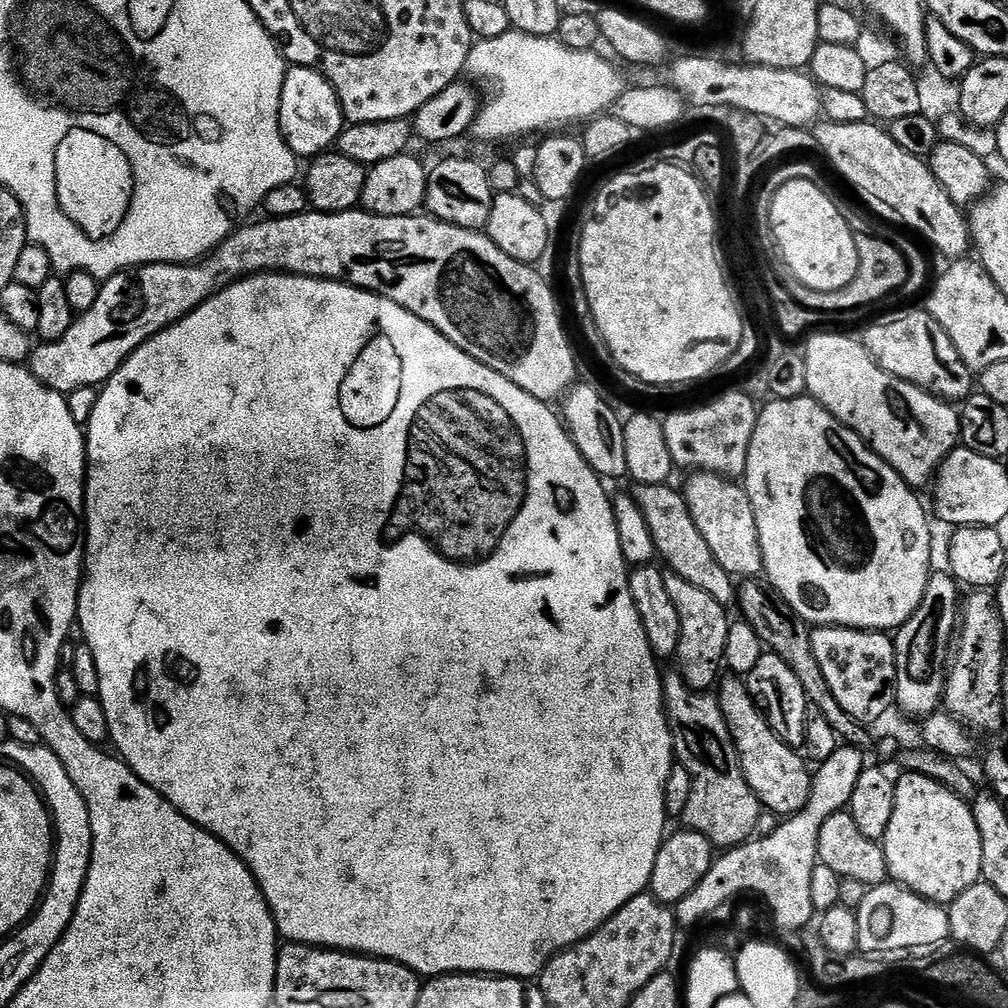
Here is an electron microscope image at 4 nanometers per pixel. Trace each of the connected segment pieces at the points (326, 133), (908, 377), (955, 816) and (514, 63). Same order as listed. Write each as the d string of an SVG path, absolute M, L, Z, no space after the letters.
M289 67L284 73L280 103L280 133L297 158L315 158L331 149L346 127L344 111L334 86L318 70Z
M923 307L892 312L874 321L862 335L862 343L879 368L939 396L941 400L963 402L973 391L973 372L966 362L962 362L958 350L954 350L954 342L950 342L946 330L942 330Z
M904 772L895 777L894 783L894 814L890 817L890 826L886 826L886 834L883 838L884 853L886 854L886 862L888 863L888 875L895 883L900 884L903 888L910 889L914 894L918 894L922 898L932 900L935 904L947 906L954 902L954 898L958 898L958 894L962 894L966 890L970 890L970 886L981 883L982 877L982 838L978 834L978 822L974 822L974 814L967 799L955 796L946 786L942 786L934 778L926 778L922 774L914 774L913 772Z
M515 30L499 38L479 39L473 43L465 71L483 96L470 129L471 136L482 142L506 142L560 124L586 122L609 111L626 88L617 70L597 51L572 51L558 38L526 35Z

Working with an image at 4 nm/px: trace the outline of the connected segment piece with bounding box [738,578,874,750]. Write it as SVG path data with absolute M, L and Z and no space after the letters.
M744 578L739 581L739 608L741 614L744 615L741 616L743 623L750 625L770 651L778 658L782 658L782 662L786 662L790 670L794 670L798 682L802 682L809 705L815 711L821 712L826 722L830 722L837 741L843 742L849 748L871 749L874 741L868 735L867 727L859 724L854 718L850 718L850 714L846 714L846 710L838 706L834 694L830 694L830 686L826 686L826 678L822 675L822 666L818 666L818 658L814 658L809 625L801 620L797 612L760 578Z

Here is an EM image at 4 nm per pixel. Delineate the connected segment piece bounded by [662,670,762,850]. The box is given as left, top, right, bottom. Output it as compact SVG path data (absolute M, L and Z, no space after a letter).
M679 671L665 675L664 712L668 716L668 725L672 731L672 751L675 759L686 766L686 774L690 774L690 802L686 802L686 810L682 817L685 829L702 834L720 850L727 850L735 845L743 844L757 835L762 811L758 798L750 790L746 778L740 769L736 747L732 741L730 730L726 726L726 718L722 718L720 701L711 691L695 692L689 688L680 676Z

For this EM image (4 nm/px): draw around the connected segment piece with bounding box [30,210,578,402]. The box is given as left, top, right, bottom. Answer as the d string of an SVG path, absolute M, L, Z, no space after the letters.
M309 210L290 218L263 219L257 224L248 222L237 227L203 260L190 264L142 264L139 268L130 268L103 281L98 298L94 298L94 306L79 313L62 338L33 347L30 357L32 376L55 392L65 394L79 388L103 385L135 348L164 328L186 318L186 314L202 306L202 302L222 289L229 288L234 281L258 272L289 272L291 276L353 284L355 288L373 292L410 310L410 314L434 326L434 330L458 346L458 350L482 362L482 366L490 366L490 370L502 374L502 378L510 378L514 386L539 400L559 401L577 383L576 356L564 333L564 320L560 317L560 308L556 305L551 286L535 272L535 267L518 262L510 258L510 254L498 250L498 246L494 246L483 231L459 228L431 214L376 216L363 210Z

